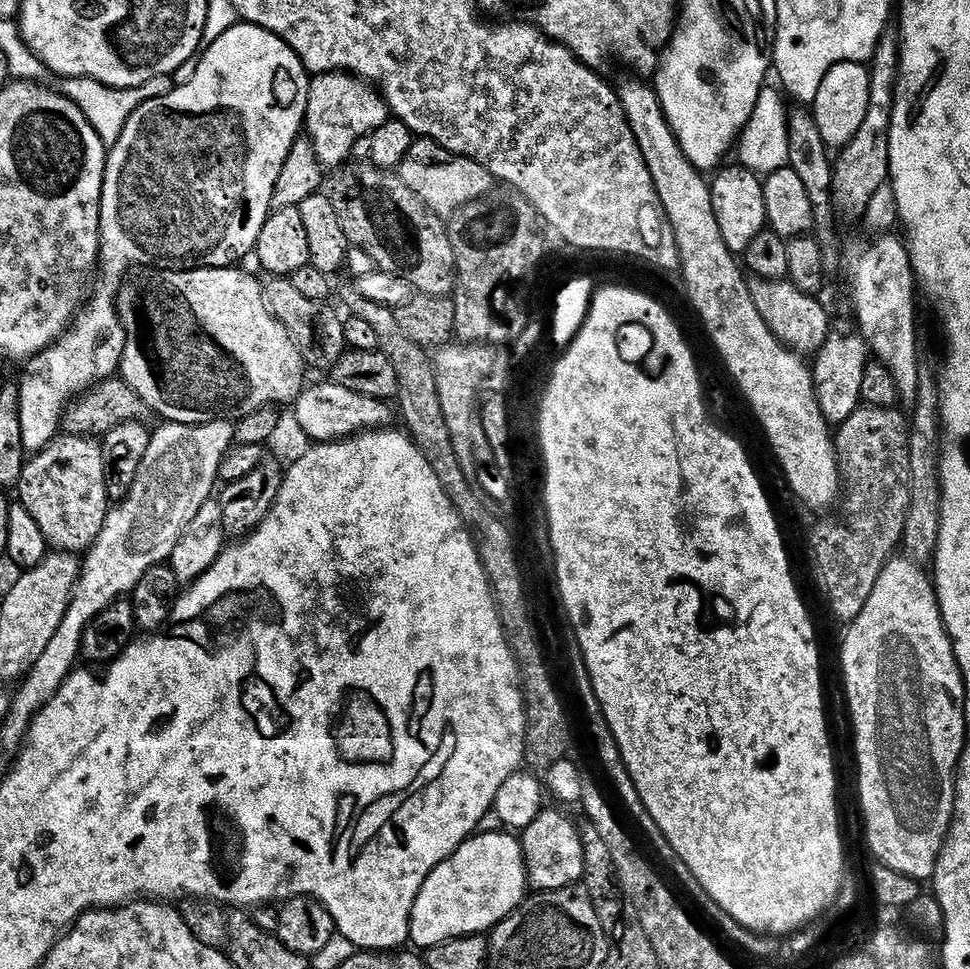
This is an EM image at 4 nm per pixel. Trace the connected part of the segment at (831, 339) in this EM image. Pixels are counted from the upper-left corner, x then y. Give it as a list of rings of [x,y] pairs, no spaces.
[[[829,331],[815,353],[816,365],[813,363],[810,368],[820,412],[824,415],[825,421],[832,426],[839,426],[846,422],[862,404],[862,382],[864,381],[864,369],[870,360],[870,349],[859,335],[856,336],[843,336],[840,332]]]

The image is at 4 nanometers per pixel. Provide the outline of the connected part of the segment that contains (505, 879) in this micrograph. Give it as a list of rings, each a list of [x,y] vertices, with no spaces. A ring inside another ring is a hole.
[[[484,832],[481,836],[473,835],[463,844],[458,845],[451,856],[441,860],[431,872],[423,877],[419,885],[420,893],[412,904],[412,940],[420,947],[420,950],[434,948],[447,940],[458,940],[487,933],[524,903],[526,865],[522,855],[522,846],[517,837],[516,840],[512,837],[515,835],[506,835],[510,836],[503,836],[500,832]]]

